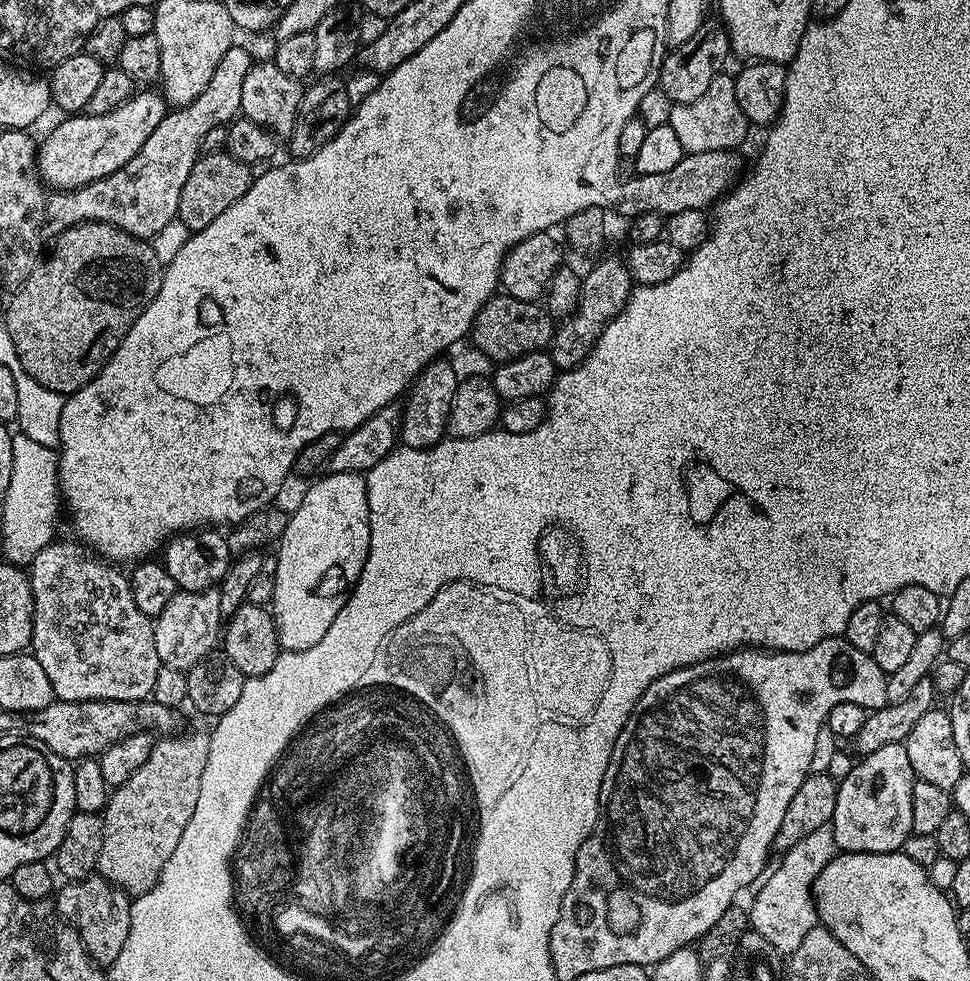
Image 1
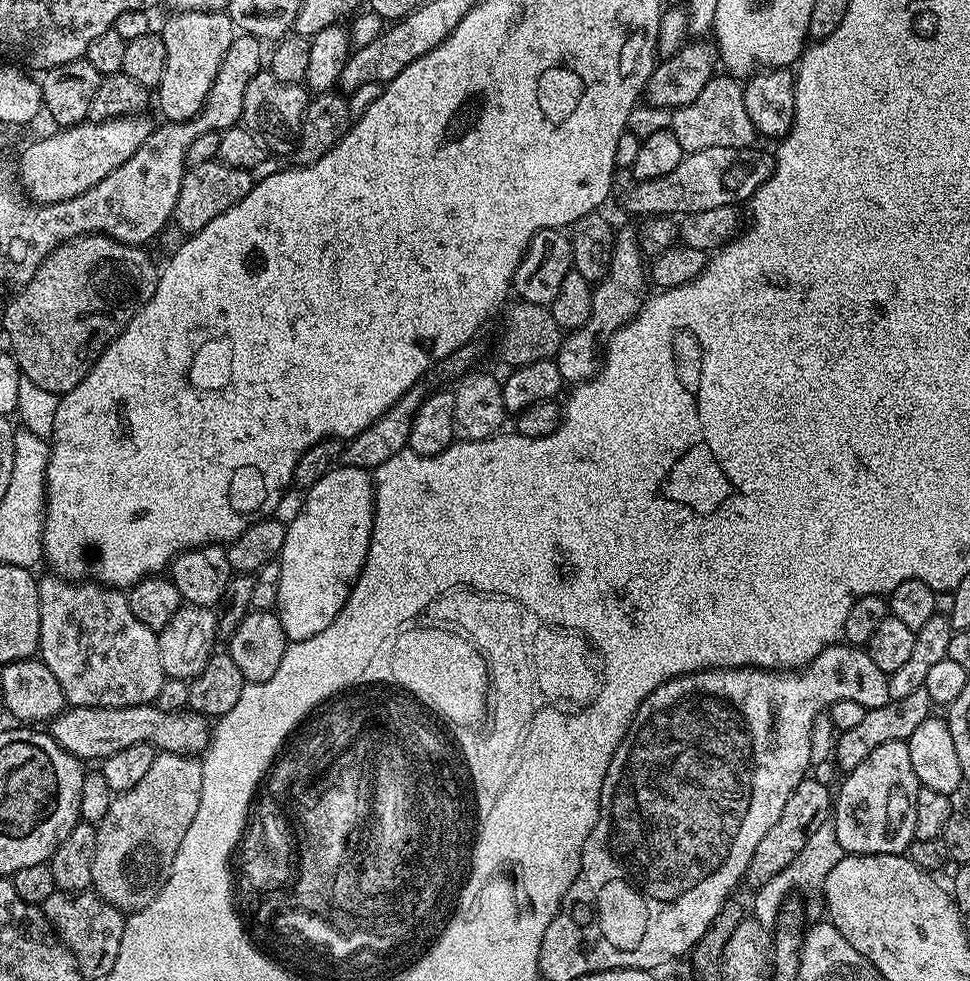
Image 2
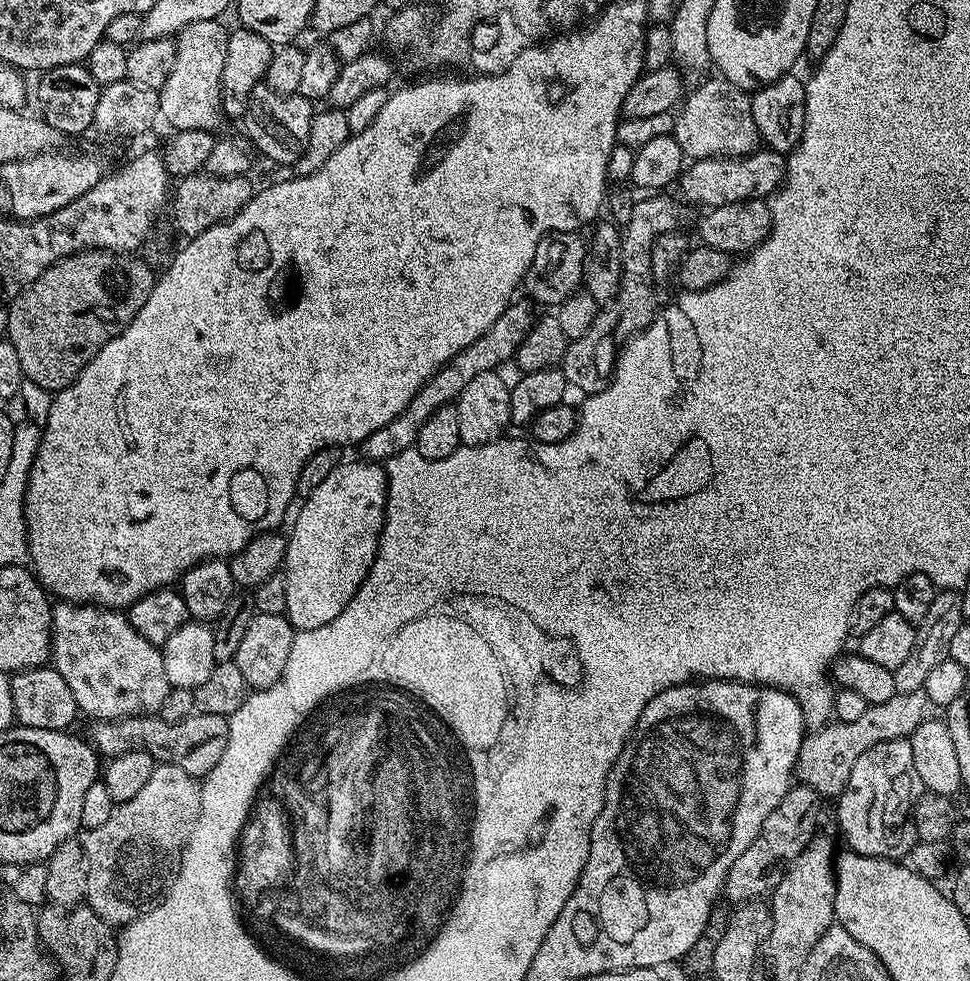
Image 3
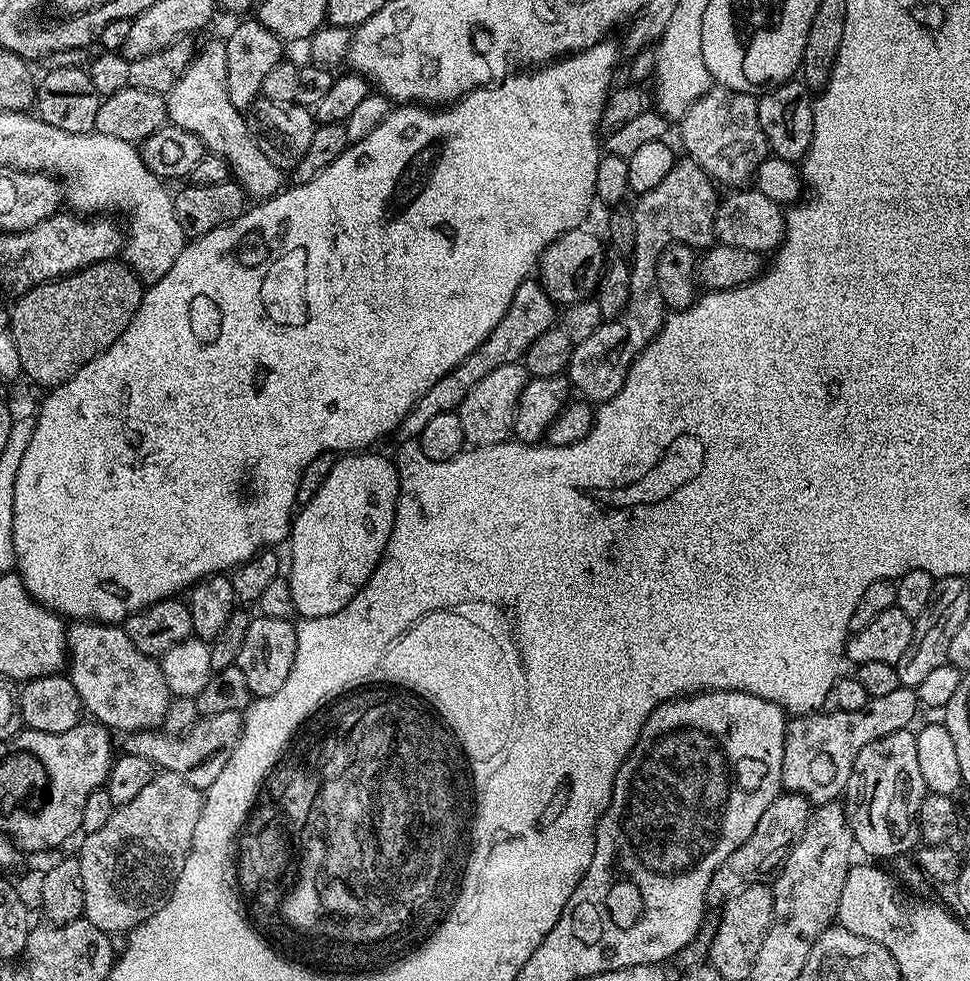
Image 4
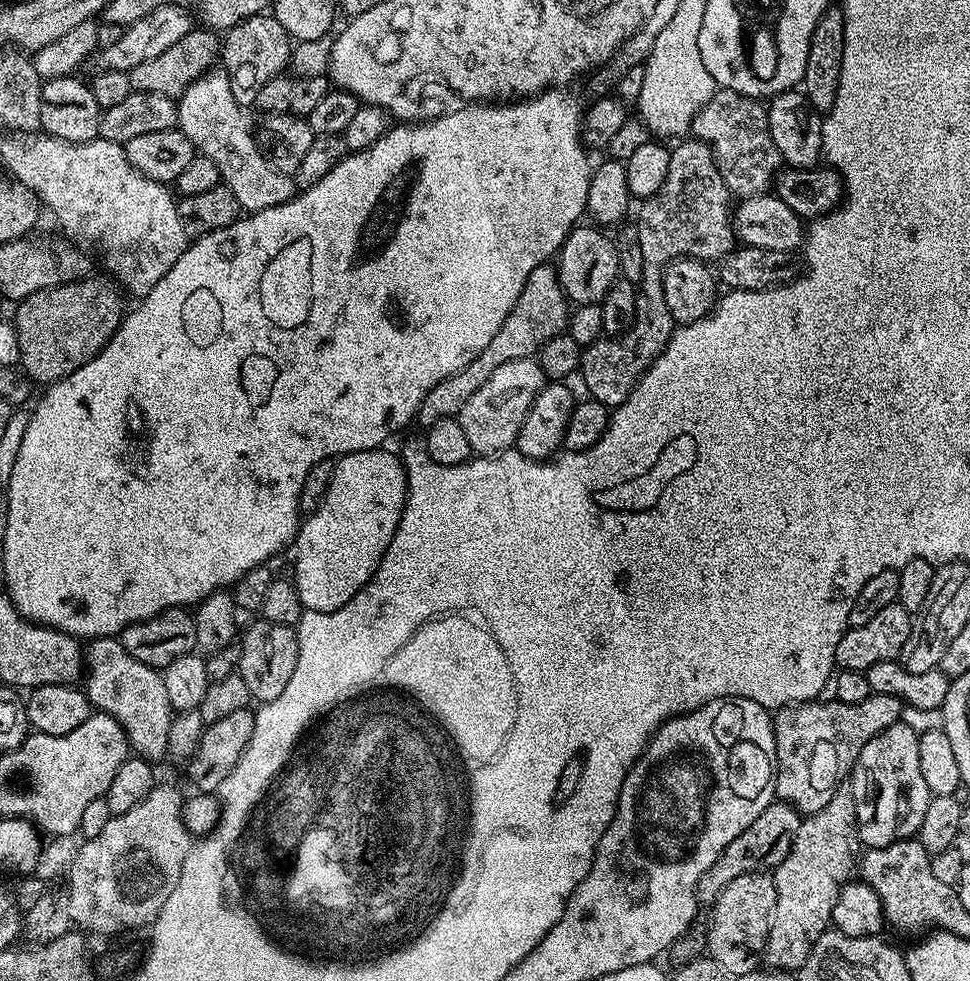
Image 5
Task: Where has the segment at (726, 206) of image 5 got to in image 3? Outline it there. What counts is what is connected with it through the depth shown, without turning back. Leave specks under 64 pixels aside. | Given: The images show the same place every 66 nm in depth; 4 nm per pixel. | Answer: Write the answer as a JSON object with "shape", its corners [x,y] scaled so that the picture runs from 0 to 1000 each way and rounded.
{"shape":[[[689,198],[665,200],[668,200],[665,204],[660,202],[655,205],[649,226],[641,232],[641,283],[637,300],[618,315],[608,336],[587,350],[584,361],[575,372],[587,392],[602,400],[601,402],[620,400],[627,392],[627,388],[631,386],[631,378],[635,375],[635,365],[639,356],[666,332],[670,332],[678,317],[678,294],[672,284],[670,259],[678,242],[688,236],[696,236],[702,231],[702,205],[692,204]]]}

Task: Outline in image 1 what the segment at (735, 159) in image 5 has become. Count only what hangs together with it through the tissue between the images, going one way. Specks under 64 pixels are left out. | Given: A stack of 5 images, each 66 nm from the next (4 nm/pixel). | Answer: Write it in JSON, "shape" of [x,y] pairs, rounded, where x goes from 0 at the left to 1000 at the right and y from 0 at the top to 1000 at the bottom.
{"shape":[[[751,75],[737,77],[724,100],[710,106],[693,106],[690,111],[687,124],[695,133],[699,145],[703,145],[705,156],[759,153],[773,134],[769,116],[765,116],[765,108],[761,108],[761,96],[757,96],[757,81]]]}

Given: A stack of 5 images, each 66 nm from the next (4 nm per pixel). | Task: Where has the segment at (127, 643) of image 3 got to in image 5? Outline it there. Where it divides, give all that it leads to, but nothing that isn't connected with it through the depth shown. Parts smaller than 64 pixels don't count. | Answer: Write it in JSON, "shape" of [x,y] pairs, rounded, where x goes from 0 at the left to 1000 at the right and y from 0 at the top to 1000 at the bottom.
{"shape":[[[114,648],[90,653],[87,675],[89,692],[85,700],[91,706],[96,723],[124,735],[132,749],[135,766],[143,774],[154,777],[170,774],[179,723],[175,710],[171,708],[168,688],[162,682],[151,679],[151,675],[142,675],[138,667],[126,660],[123,651]]]}

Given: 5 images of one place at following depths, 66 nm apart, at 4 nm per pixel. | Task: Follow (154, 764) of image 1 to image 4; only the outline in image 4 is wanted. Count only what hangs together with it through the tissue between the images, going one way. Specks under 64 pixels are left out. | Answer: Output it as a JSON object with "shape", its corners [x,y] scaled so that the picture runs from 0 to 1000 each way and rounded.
{"shape":[[[165,785],[155,801],[148,802],[136,817],[123,821],[113,830],[105,846],[90,849],[86,853],[87,861],[80,867],[87,912],[86,937],[97,940],[101,948],[112,952],[132,952],[137,946],[149,942],[169,920],[192,879],[207,823],[207,804],[196,801],[196,797],[192,797],[192,793],[184,793],[184,789]]]}

